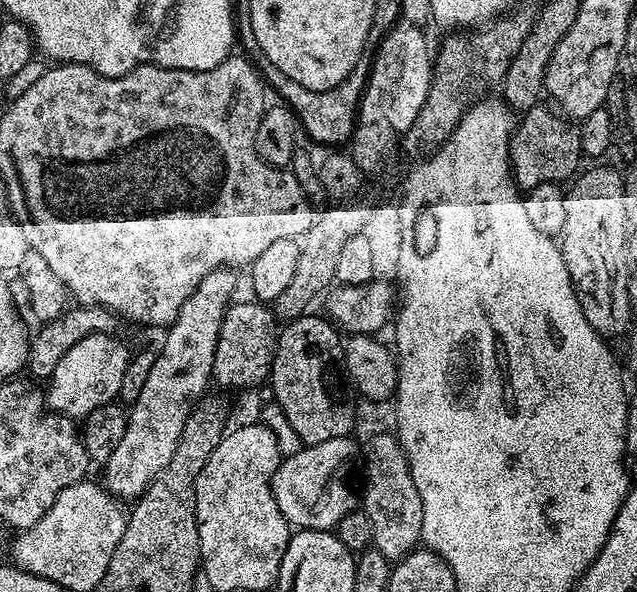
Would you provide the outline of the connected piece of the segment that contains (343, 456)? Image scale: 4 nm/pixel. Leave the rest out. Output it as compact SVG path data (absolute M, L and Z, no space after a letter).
M354 438L321 441L304 446L295 455L288 455L280 462L271 479L271 492L277 501L277 509L288 523L299 529L331 531L356 506L357 499L351 496L351 487L347 484L347 470L355 463Z

